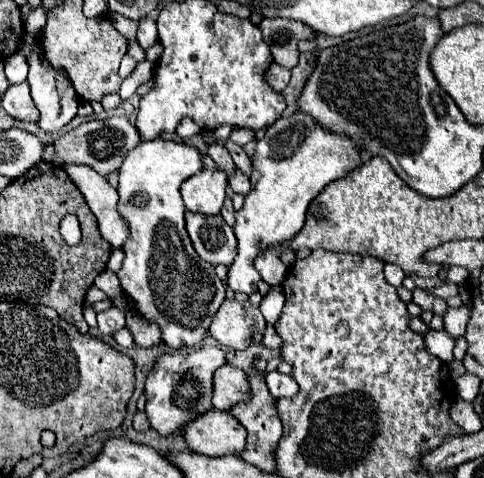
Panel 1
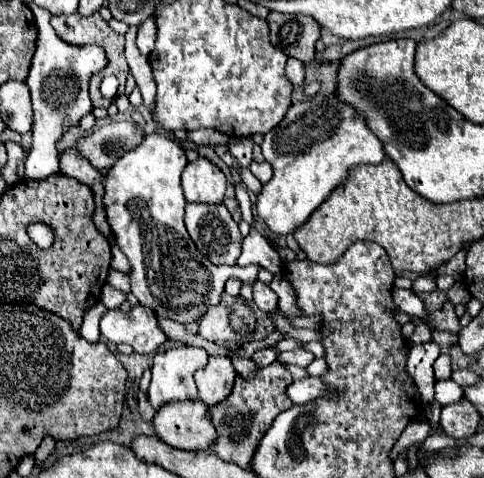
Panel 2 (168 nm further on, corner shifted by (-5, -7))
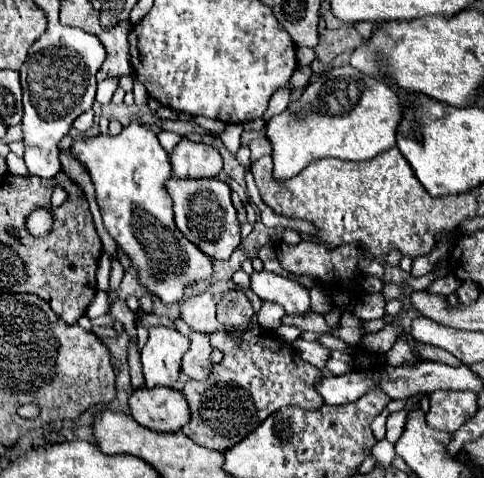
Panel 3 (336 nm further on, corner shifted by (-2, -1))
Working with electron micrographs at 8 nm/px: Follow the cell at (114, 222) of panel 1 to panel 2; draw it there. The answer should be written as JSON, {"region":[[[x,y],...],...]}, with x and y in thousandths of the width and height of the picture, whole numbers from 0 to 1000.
{"region":[[[225,496],[225,504],[229,504],[229,529],[233,529],[233,546],[229,546],[229,559],[233,559],[233,563],[246,563],[246,567],[254,567],[254,571],[262,571],[262,567],[267,567],[267,550],[262,550],[262,538],[254,533],[254,525],[246,521],[246,513],[238,508],[238,500],[233,500],[233,496]]]}

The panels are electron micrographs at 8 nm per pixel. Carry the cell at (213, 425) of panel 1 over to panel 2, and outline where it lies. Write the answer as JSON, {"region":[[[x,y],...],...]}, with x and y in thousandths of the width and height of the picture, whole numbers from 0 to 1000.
{"region":[[[411,835],[337,847],[320,864],[316,893],[333,923],[382,944],[428,944],[448,918],[436,860]]]}

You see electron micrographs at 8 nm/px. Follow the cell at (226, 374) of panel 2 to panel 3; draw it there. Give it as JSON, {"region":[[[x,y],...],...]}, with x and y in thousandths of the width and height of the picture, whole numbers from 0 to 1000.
{"region":[[[393,697],[388,701],[388,713],[393,713],[393,726],[388,726],[388,738],[380,738],[376,747],[376,776],[393,789],[393,793],[426,793],[430,780],[434,780],[434,738],[438,738],[438,726],[430,718],[430,705],[421,697]]]}

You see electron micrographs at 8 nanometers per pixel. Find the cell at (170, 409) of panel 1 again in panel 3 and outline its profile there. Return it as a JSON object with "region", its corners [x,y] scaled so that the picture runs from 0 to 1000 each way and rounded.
{"region":[[[318,680],[306,688],[302,722],[293,726],[293,780],[306,810],[343,805],[368,797],[372,780],[372,747],[388,730],[388,709],[339,680]]]}

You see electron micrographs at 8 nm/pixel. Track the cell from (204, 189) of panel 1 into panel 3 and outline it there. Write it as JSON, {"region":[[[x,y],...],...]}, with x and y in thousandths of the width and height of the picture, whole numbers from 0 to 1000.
{"region":[[[384,287],[351,320],[355,366],[372,374],[413,374],[446,370],[459,354],[455,320],[426,299],[397,299]]]}

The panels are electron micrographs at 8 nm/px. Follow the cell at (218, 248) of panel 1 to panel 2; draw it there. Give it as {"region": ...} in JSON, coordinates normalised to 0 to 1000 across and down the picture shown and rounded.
{"region":[[[386,425],[382,437],[382,471],[403,504],[407,521],[428,533],[440,554],[486,554],[498,533],[498,487],[490,467],[477,458],[477,446],[465,429],[419,429],[419,425]]]}

